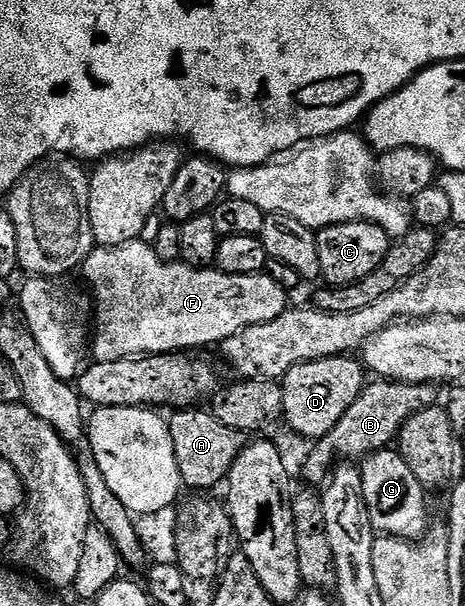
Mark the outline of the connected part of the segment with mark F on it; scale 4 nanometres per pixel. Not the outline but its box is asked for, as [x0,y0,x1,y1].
[82,240,289,362]

